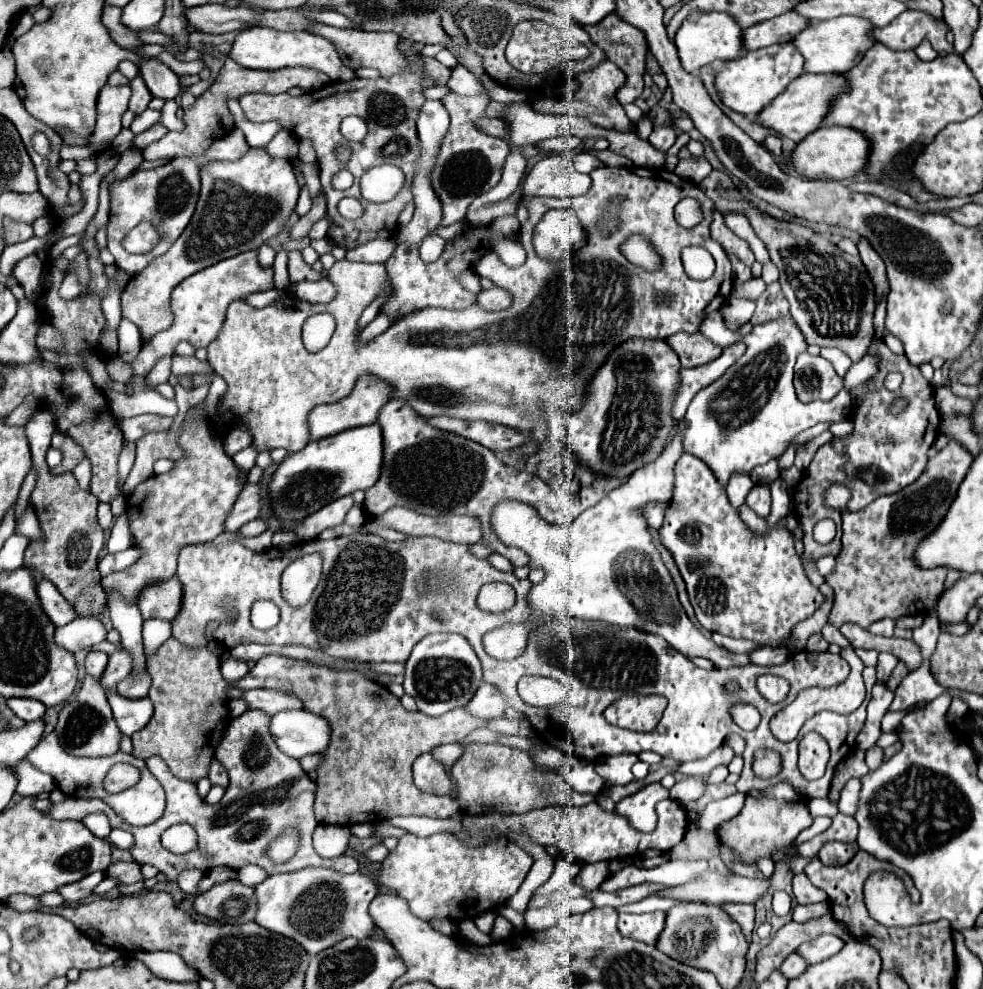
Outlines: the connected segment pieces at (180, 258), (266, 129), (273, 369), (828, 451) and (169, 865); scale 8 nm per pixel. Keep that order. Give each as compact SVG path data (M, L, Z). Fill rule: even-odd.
M249 149L247 155L239 161L217 161L211 165L205 165L201 169L201 197L197 203L197 209L181 233L181 237L171 245L171 249L155 257L141 273L133 275L121 293L121 315L123 319L129 319L139 327L141 339L151 341L153 335L159 331L165 331L173 325L173 311L171 311L171 291L189 275L215 265L221 259L235 257L243 251L259 249L269 237L277 235L289 215L293 213L299 197L299 185L293 175L293 165L287 159L273 159L267 155L265 149Z
M231 99L229 111L235 117L235 127L239 127L245 133L245 137L249 141L249 147L265 147L275 137L275 133L281 131L281 125L277 121L269 121L269 123L247 121L247 117L245 117L237 99Z
M601 165L591 173L593 183L591 189L573 199L561 201L563 207L569 207L575 211L579 221L587 227L587 249L583 253L575 255L573 259L559 261L559 263L547 263L541 261L531 245L533 227L539 223L539 197L525 197L529 219L521 225L517 239L527 251L527 261L523 267L507 269L501 259L493 251L483 255L479 263L475 265L477 275L491 279L495 285L507 289L513 295L513 305L505 311L489 313L477 303L465 307L465 309L437 309L437 307L425 307L419 311L413 311L399 321L391 325L385 333L377 335L369 343L359 343L359 329L357 321L363 311L365 299L369 303L383 292L383 282L388 282L389 293L393 288L388 278L384 264L337 261L329 271L327 279L335 285L337 295L327 305L313 305L307 301L301 301L299 297L283 295L279 301L255 309L245 305L243 301L233 301L227 309L227 317L223 323L223 329L219 331L217 339L207 347L207 359L216 373L225 383L227 391L221 397L221 401L215 405L213 411L209 411L207 401L199 403L197 407L203 409L207 419L215 419L215 425L223 431L235 427L243 427L251 433L253 447L257 451L271 451L271 449L287 449L289 453L295 453L303 449L309 439L297 439L297 429L307 423L307 413L321 403L337 403L345 399L353 389L359 377L373 375L387 385L391 385L391 399L401 399L407 405L411 405L419 415L433 417L433 415L449 415L459 419L483 419L489 423L503 423L515 429L531 431L531 439L545 439L545 425L547 415L551 411L557 411L559 417L565 417L571 413L571 409L579 409L579 401L583 401L583 389L595 373L595 369L603 363L603 357L607 351L611 351L619 341L625 341L627 337L647 337L647 339L667 339L673 333L685 331L695 333L699 329L701 319L713 311L717 305L721 307L727 297L731 295L733 287L733 275L731 275L731 263L719 243L715 243L709 235L709 223L711 223L711 211L713 201L707 199L701 189L695 183L689 183L687 179L667 171L667 169L645 169L645 167L607 167ZM611 197L621 197L621 201L613 207L613 217L619 221L619 231L611 235L603 235L599 231L597 223L605 215L605 207L611 203ZM693 197L701 203L703 221L697 223L691 229L681 227L675 217L673 209L675 205L685 199ZM627 233L645 233L651 237L655 249L659 249L659 255L663 257L663 267L655 273L647 273L639 267L633 267L621 253L619 253L619 241L627 237ZM687 245L699 245L707 247L707 251L715 257L717 269L711 279L707 281L693 281L687 277L683 265L681 265L681 249ZM655 293L673 293L673 301L667 305L657 305L653 295ZM313 313L331 313L337 321L337 329L329 341L329 345L317 353L311 353L303 347L301 341L301 325L305 319Z
M877 339L871 341L867 353L875 355L879 359L879 371L877 371L877 375L873 375L867 381L867 391L863 395L861 405L855 411L851 411L851 415L849 415L849 419L853 419L853 423L855 423L853 433L849 433L845 437L834 438L833 441L821 445L821 449L817 451L817 455L813 457L807 467L807 471L803 473L803 479L797 485L799 493L809 495L809 501L795 501L795 513L799 517L799 525L804 533L803 561L817 559L825 553L837 555L841 549L841 511L837 511L837 509L833 511L823 505L823 489L831 481L843 481L843 485L847 485L853 491L853 499L851 499L851 505L847 505L847 509L859 511L865 505L869 505L873 499L877 499L881 495L897 493L899 489L903 489L911 481L915 481L923 473L925 463L927 463L927 449L933 445L933 441L937 437L941 417L935 409L931 383L923 379L919 367L909 365L909 361L905 357L897 359L897 355L891 353L891 349L887 349L885 341L877 341ZM891 371L899 371L903 375L899 393L909 397L909 407L899 417L893 417L887 413L889 403L897 397L897 393L887 391L883 385L885 375ZM825 517L829 517L837 523L837 537L827 545L819 545L813 539L813 527L817 521L821 521Z
M245 711L241 717L231 719L229 727L225 729L219 747L223 747L223 767L229 773L229 787L227 787L223 799L215 805L209 805L199 797L197 785L193 781L177 779L175 775L169 773L169 767L159 757L149 757L145 763L167 793L165 813L153 825L149 825L149 827L127 825L101 799L67 797L67 801L63 801L59 805L53 803L53 807L47 813L55 819L81 821L89 813L103 811L111 821L111 827L121 827L121 829L127 829L133 833L133 837L135 837L135 843L131 849L133 861L149 863L149 865L157 867L161 873L167 875L169 883L175 883L177 877L185 869L191 869L191 867L195 867L199 871L209 871L217 865L225 865L225 867L239 871L247 863L263 867L269 875L289 873L289 871L297 871L297 869L303 869L309 865L311 867L329 867L329 869L335 869L341 873L359 871L359 861L351 855L325 859L315 853L313 843L311 843L311 833L317 827L317 821L313 815L315 783L309 781L307 773L301 769L297 759L281 753L279 747L271 741L271 735L267 733L267 717L269 715L265 715L265 713ZM177 823L189 823L197 831L199 845L195 851L189 851L185 855L173 855L167 849L163 849L163 845L159 841L161 833ZM289 825L295 825L299 829L301 845L299 845L297 853L291 857L291 861L273 863L267 859L265 847L269 845L271 839L275 839Z

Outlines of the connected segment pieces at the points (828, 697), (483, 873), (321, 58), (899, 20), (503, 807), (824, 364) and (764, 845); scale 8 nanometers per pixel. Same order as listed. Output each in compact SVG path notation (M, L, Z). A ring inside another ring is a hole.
M847 647L847 649L843 649L841 651L841 657L849 663L849 667L851 667L851 673L849 673L849 677L843 681L843 683L839 683L839 685L833 685L829 688L820 688L820 687L811 687L807 689L803 689L797 697L795 697L795 701L793 703L789 703L783 711L779 711L779 715L775 715L773 719L771 719L771 733L775 735L775 737L779 737L779 741L793 741L797 735L799 735L799 729L803 727L803 723L809 719L809 717L813 717L815 713L819 713L819 711L837 711L837 713L842 715L849 715L853 713L864 701L866 697L866 689L864 685L863 679L861 679L861 671L863 671L863 661L855 655L855 651L851 649L851 647Z
M405 833L399 839L399 845L383 861L379 879L385 887L397 891L397 895L401 895L409 903L409 911L415 917L425 919L425 921L433 919L433 917L461 921L467 917L473 919L481 911L485 911L485 909L489 911L489 909L505 903L519 889L519 885L523 883L531 865L533 865L533 859L523 849L519 849L513 841L509 841L505 837L497 837L497 839L487 841L481 847L473 847L473 845L465 845L453 833L435 833L425 839Z
M247 27L237 33L229 57L233 61L237 61L241 67L257 69L257 71L305 67L305 69L323 71L325 75L329 75L331 81L349 81L355 77L353 69L347 69L339 61L335 45L329 39L307 33L307 31L277 31L277 29L269 29L269 27Z
M903 11L887 27L873 29L871 37L893 51L915 49L923 41L929 41L937 51L956 54L953 44L945 41L943 29L939 29L939 25L935 25L935 21L931 21L931 17L927 17L925 13Z
M471 743L465 747L463 757L451 767L451 779L457 785L457 803L463 813L483 815L483 813L527 813L547 805L585 805L593 801L593 795L579 795L571 785L559 775L559 771L549 771L535 767L529 753L505 745L481 745ZM543 783L551 785L551 795L543 793Z
M807 351L797 357L795 363L795 391L799 401L831 401L843 389L843 377L839 377L833 365L823 357L813 357Z
M779 783L763 793L747 793L741 813L719 825L719 841L729 847L741 863L757 865L757 859L771 859L773 853L793 845L797 835L811 825L811 815L805 807L805 797L799 797L787 783Z

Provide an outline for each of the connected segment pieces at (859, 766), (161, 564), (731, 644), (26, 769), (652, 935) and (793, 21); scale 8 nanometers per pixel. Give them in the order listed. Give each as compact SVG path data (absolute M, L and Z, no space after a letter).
M858 748L851 751L851 753L837 765L835 779L833 779L833 787L831 787L831 793L829 793L831 803L837 803L837 795L839 795L841 787L843 787L851 777L865 775L867 771L869 771L869 769L867 769L865 762L865 751Z
M195 409L187 413L185 431L179 437L185 457L175 461L173 471L145 479L127 497L127 517L131 525L133 547L141 551L141 557L129 569L103 577L101 585L111 593L119 593L119 597L131 605L137 603L147 585L167 581L175 575L179 549L185 545L213 541L223 531L223 517L243 487L239 469L231 457L225 455L219 435L205 421L193 421L197 415L199 411Z
M713 633L712 640L720 647L737 654L749 654L756 648L758 644L746 639L734 639L723 636L720 633Z
M23 759L15 767L15 775L17 775L17 793L23 797L27 795L37 797L39 793L49 793L51 789L55 789L55 781L47 773L35 769L27 759Z
M663 911L641 913L641 915L621 913L619 915L619 931L623 937L653 945L655 939L659 937L659 933L663 931L663 921L665 921Z
M793 11L783 13L775 19L743 29L743 47L751 51L751 49L769 47L775 43L787 43L791 37L795 37L795 33L799 33L799 29L805 29L807 23L809 21L805 21Z

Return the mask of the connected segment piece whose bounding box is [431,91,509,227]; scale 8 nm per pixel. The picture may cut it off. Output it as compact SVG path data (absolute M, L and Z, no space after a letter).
M483 91L481 95L473 95L473 97L450 92L441 99L441 103L447 107L447 111L451 115L451 127L443 139L443 145L441 145L441 151L437 157L437 165L431 173L433 189L439 195L439 199L443 201L443 209L445 209L445 217L439 227L463 221L473 197L477 193L479 195L487 193L501 179L503 165L509 155L509 145L499 137L491 137L491 135L479 131L479 127L477 127L477 121L485 117L485 109L487 109L489 101L491 101L489 91Z

